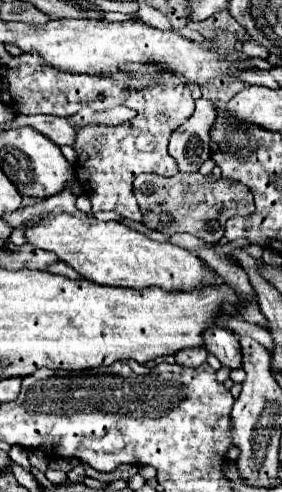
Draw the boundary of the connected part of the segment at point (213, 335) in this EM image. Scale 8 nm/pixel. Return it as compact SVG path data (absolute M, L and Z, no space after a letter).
M212 326L202 336L204 336L206 350L210 354L214 354L222 362L222 366L228 366L232 370L242 366L242 354L240 354L238 336L232 330Z

